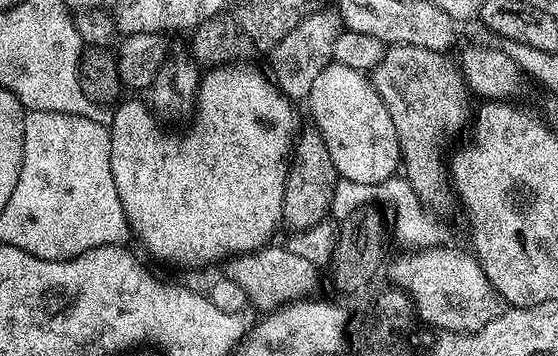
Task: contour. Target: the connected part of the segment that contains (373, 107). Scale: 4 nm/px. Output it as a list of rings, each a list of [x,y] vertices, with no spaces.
[[[332,62],[322,72],[318,72],[318,80],[314,80],[314,88],[310,88],[306,105],[316,121],[313,122],[315,129],[319,130],[326,140],[326,148],[330,148],[336,173],[343,181],[353,182],[361,188],[378,186],[401,169],[400,141],[394,128],[394,120],[390,120],[390,112],[386,112],[382,96],[378,96],[378,92],[372,87],[371,77],[365,71],[346,68],[342,64]]]

